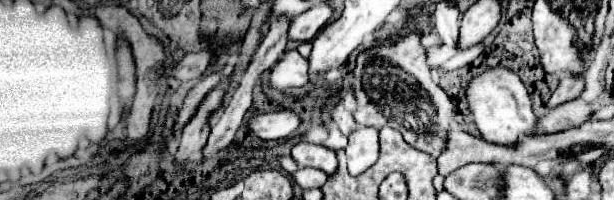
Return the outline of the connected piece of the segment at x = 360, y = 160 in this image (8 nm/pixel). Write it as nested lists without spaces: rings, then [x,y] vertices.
[[[360,126],[348,136],[346,156],[348,156],[348,172],[352,176],[362,174],[368,166],[372,166],[378,158],[378,130]]]

